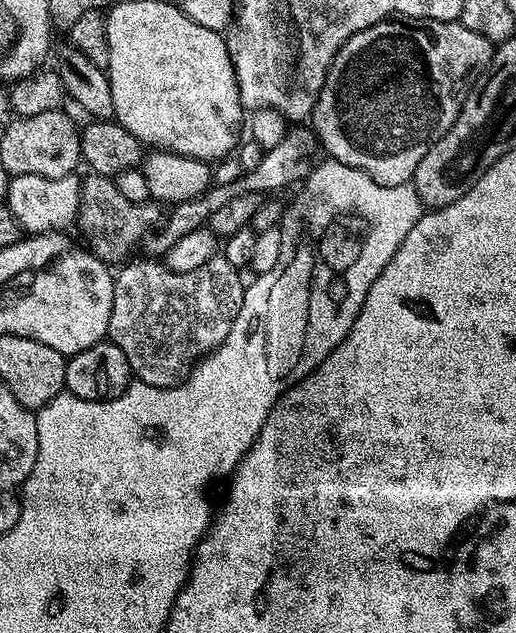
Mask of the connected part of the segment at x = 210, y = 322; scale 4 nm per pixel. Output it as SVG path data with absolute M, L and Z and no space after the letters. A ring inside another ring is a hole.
M222 254L212 256L198 270L185 272L170 270L152 258L143 259L137 264L125 263L121 272L115 273L114 310L110 310L107 339L126 354L139 383L174 388L196 361L226 342L226 334L242 310L246 280L240 277L241 269L230 266Z

